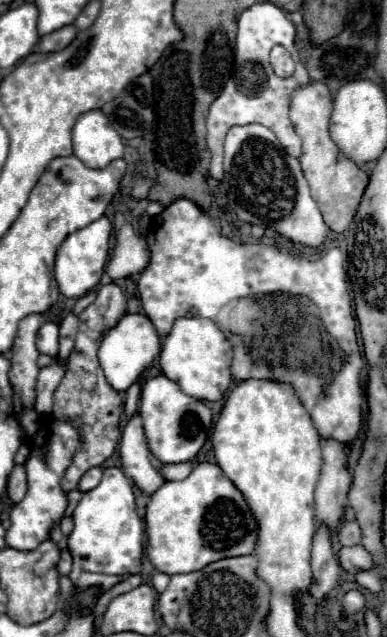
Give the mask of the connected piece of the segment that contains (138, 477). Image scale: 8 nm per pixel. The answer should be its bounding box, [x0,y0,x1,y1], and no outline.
[120,415,164,495]

